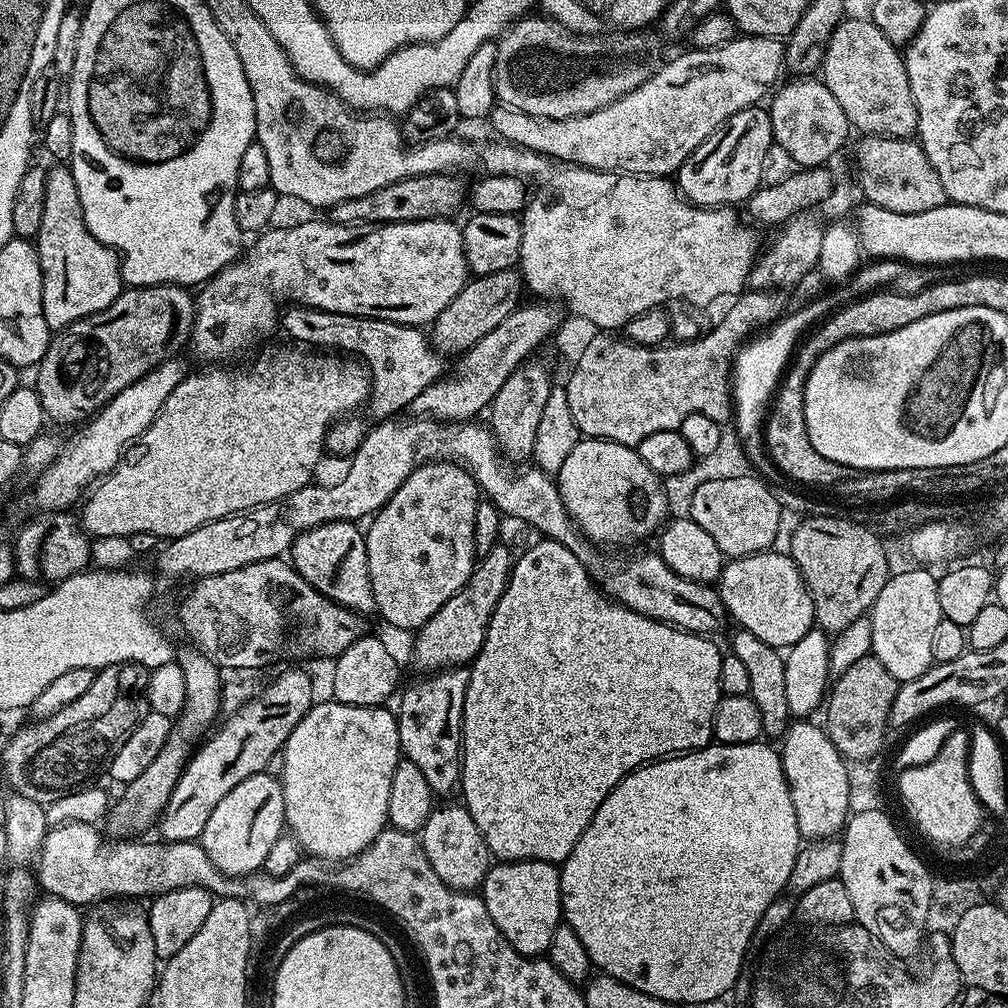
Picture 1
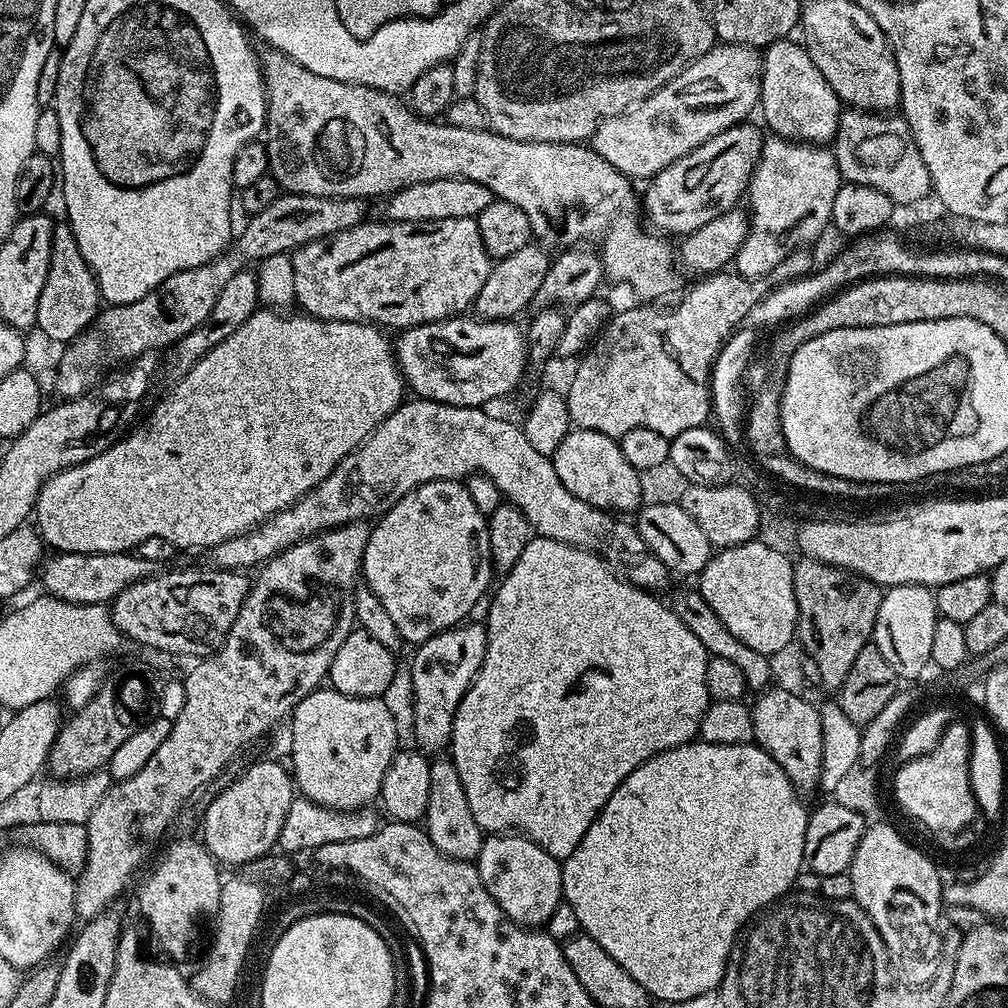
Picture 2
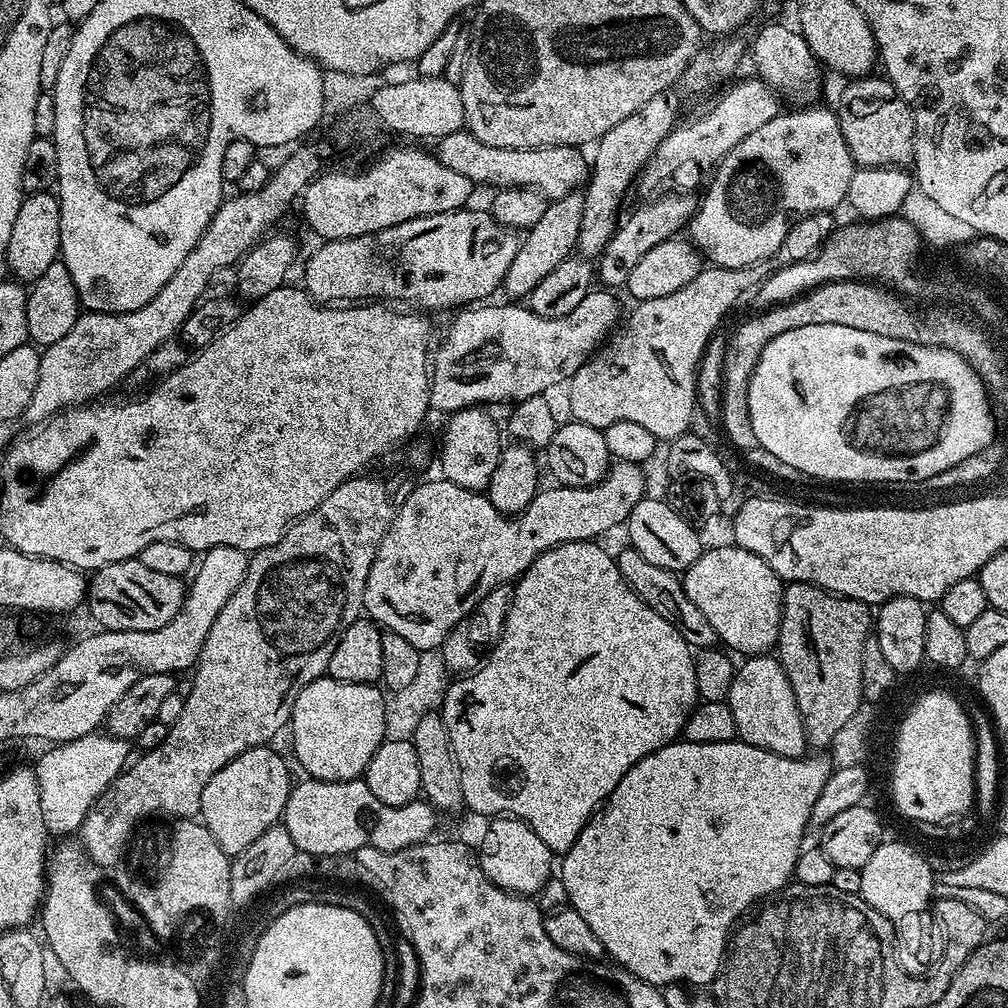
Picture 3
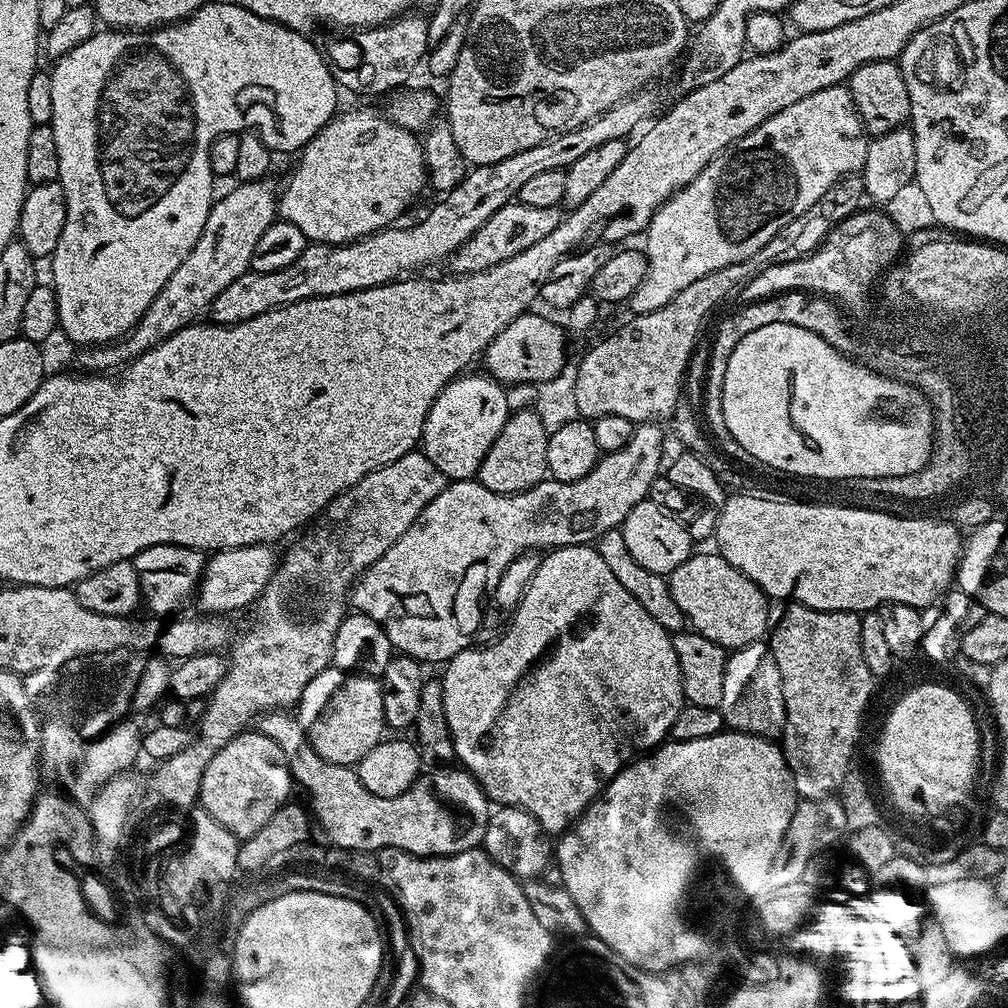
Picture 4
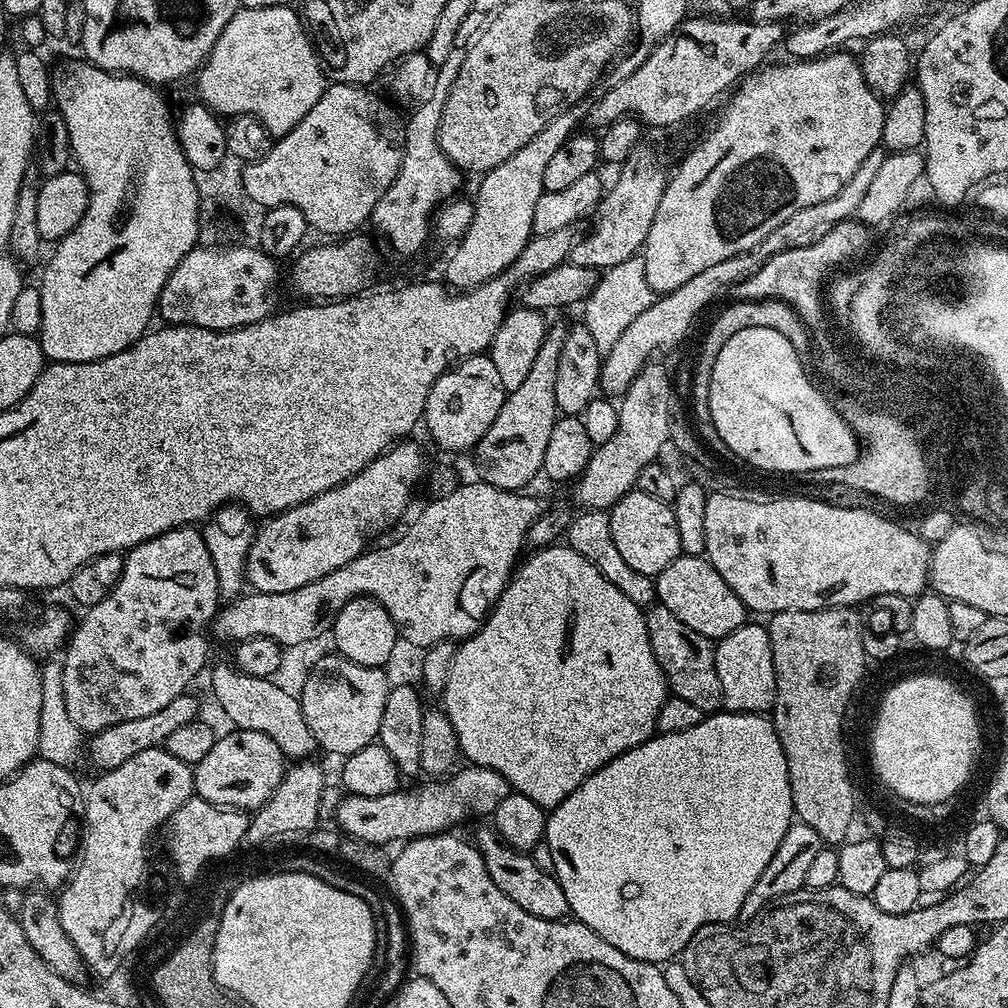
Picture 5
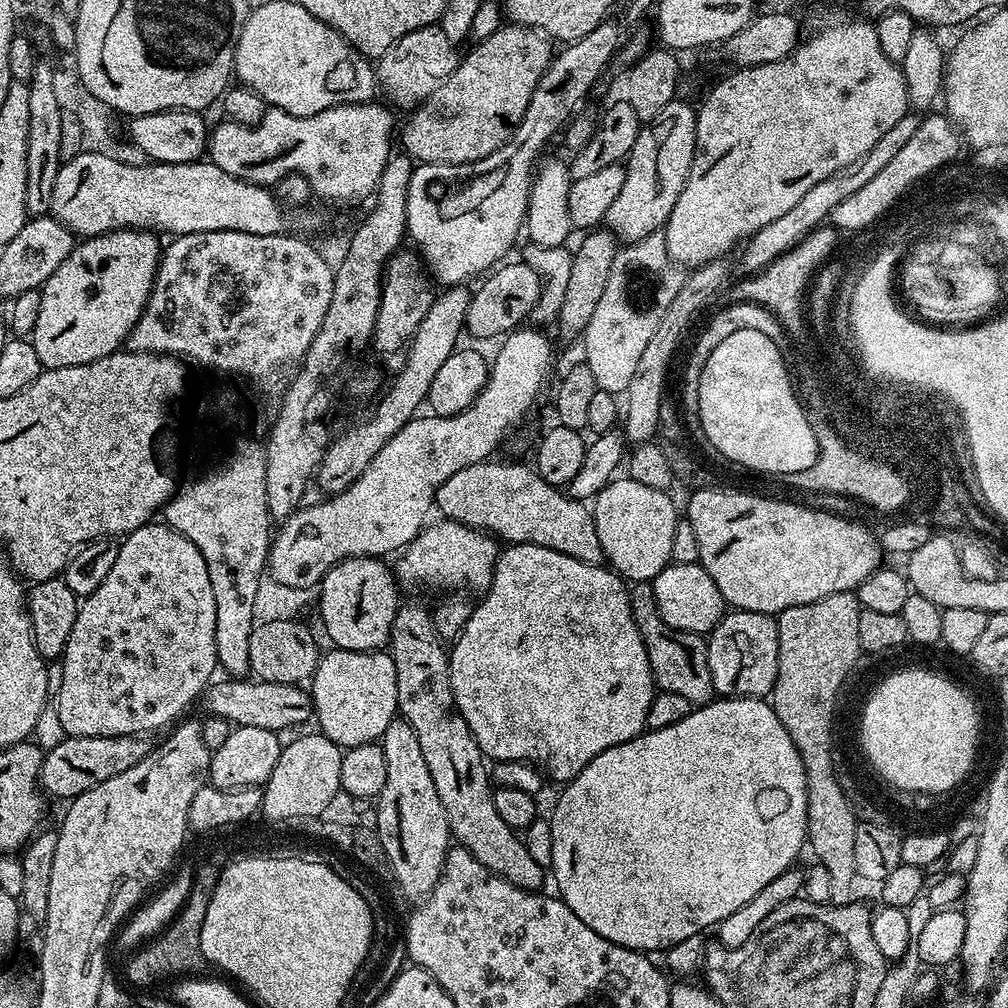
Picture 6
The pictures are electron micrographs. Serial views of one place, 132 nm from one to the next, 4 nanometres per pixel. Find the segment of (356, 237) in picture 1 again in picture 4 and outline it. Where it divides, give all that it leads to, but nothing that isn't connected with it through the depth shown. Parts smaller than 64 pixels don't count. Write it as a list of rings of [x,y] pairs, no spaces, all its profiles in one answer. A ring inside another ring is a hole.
[[[519,202],[502,206],[468,241],[462,242],[460,248],[452,253],[451,271],[456,274],[481,272],[490,266],[498,266],[498,262],[506,262],[506,258],[514,258],[514,254],[522,254],[522,250],[534,246],[534,242],[546,238],[546,234],[550,234],[550,230],[558,226],[561,215],[560,208],[539,208]]]

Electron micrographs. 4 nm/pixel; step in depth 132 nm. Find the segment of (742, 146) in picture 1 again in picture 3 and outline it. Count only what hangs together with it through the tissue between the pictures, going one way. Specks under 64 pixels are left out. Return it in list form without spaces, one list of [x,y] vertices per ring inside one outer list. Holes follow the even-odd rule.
[[[666,192],[659,195],[654,204],[644,204],[632,216],[617,227],[615,235],[601,252],[596,264],[596,276],[601,287],[608,290],[627,285],[630,270],[647,251],[658,246],[659,242],[673,239],[691,221],[698,207],[697,199],[686,192]]]

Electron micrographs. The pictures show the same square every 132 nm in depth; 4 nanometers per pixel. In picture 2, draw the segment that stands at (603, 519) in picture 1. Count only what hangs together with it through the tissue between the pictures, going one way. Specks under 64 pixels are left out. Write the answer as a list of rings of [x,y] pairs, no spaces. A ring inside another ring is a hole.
[[[585,428],[570,430],[550,459],[554,470],[558,470],[558,478],[562,478],[562,486],[566,486],[570,494],[582,498],[582,502],[613,514],[635,513],[641,507],[640,473],[626,462],[626,454],[622,454],[613,437]]]

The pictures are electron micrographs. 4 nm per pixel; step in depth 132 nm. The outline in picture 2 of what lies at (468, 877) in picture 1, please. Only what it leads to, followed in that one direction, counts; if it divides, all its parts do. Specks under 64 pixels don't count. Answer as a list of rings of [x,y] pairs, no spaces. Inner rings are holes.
[[[450,758],[433,759],[430,763],[430,802],[426,806],[426,814],[422,827],[427,832],[430,842],[455,860],[475,861],[482,850],[486,839],[484,829],[474,822],[474,814],[470,814],[470,802],[466,802],[466,790],[462,790],[462,778],[458,778],[458,770]]]

